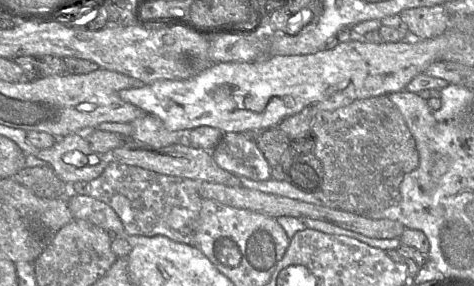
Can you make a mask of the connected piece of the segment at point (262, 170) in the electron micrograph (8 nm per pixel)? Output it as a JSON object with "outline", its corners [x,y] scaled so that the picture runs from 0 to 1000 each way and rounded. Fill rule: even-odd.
{"outline":[[[473,465],[443,535],[470,594],[538,633],[572,626],[572,580],[542,503],[513,465]]]}

